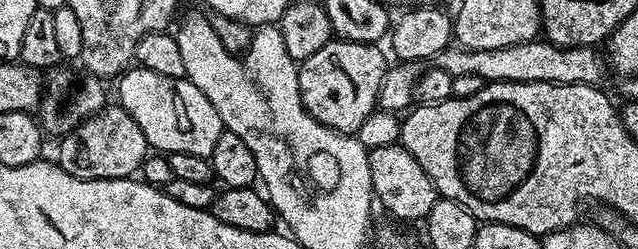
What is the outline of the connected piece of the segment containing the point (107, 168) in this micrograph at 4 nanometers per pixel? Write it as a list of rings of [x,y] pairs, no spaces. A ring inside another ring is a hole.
[[[119,105],[102,107],[101,112],[70,131],[60,143],[61,152],[55,156],[56,162],[71,173],[71,177],[80,179],[128,179],[136,176],[151,151],[135,117]]]

